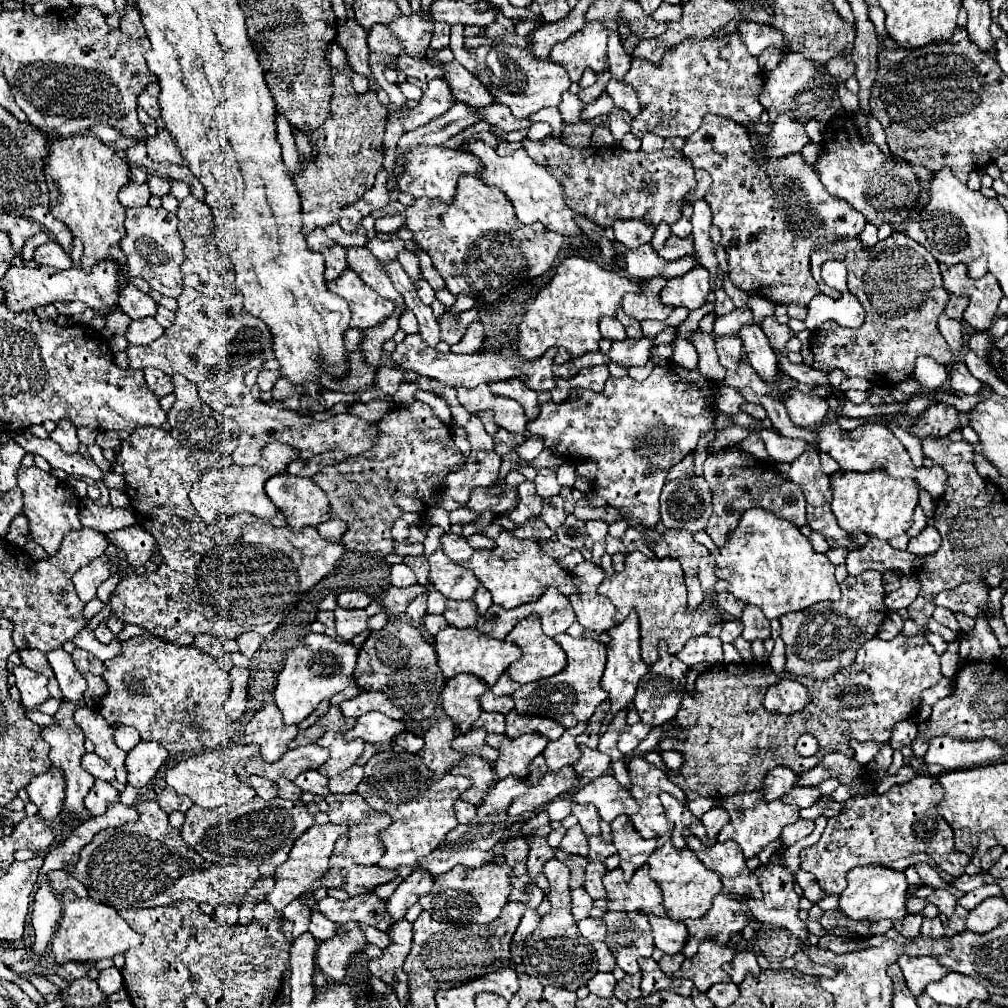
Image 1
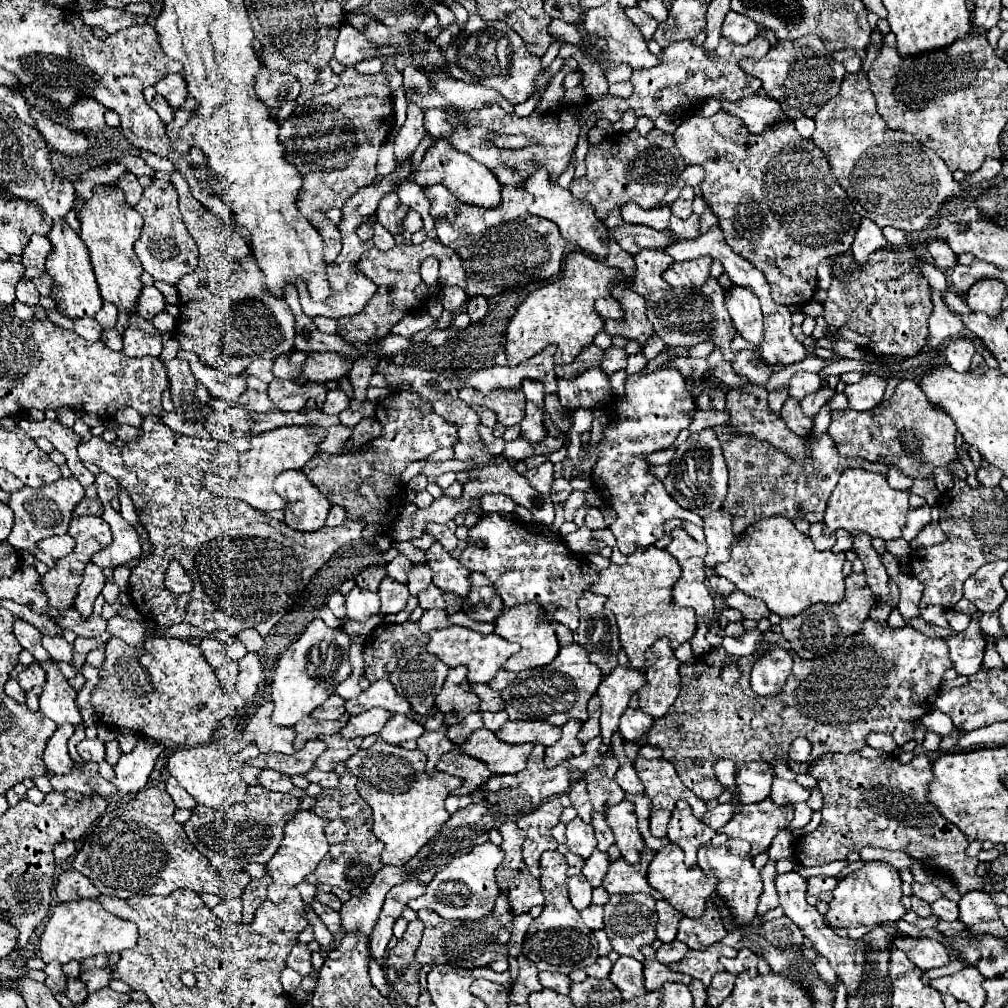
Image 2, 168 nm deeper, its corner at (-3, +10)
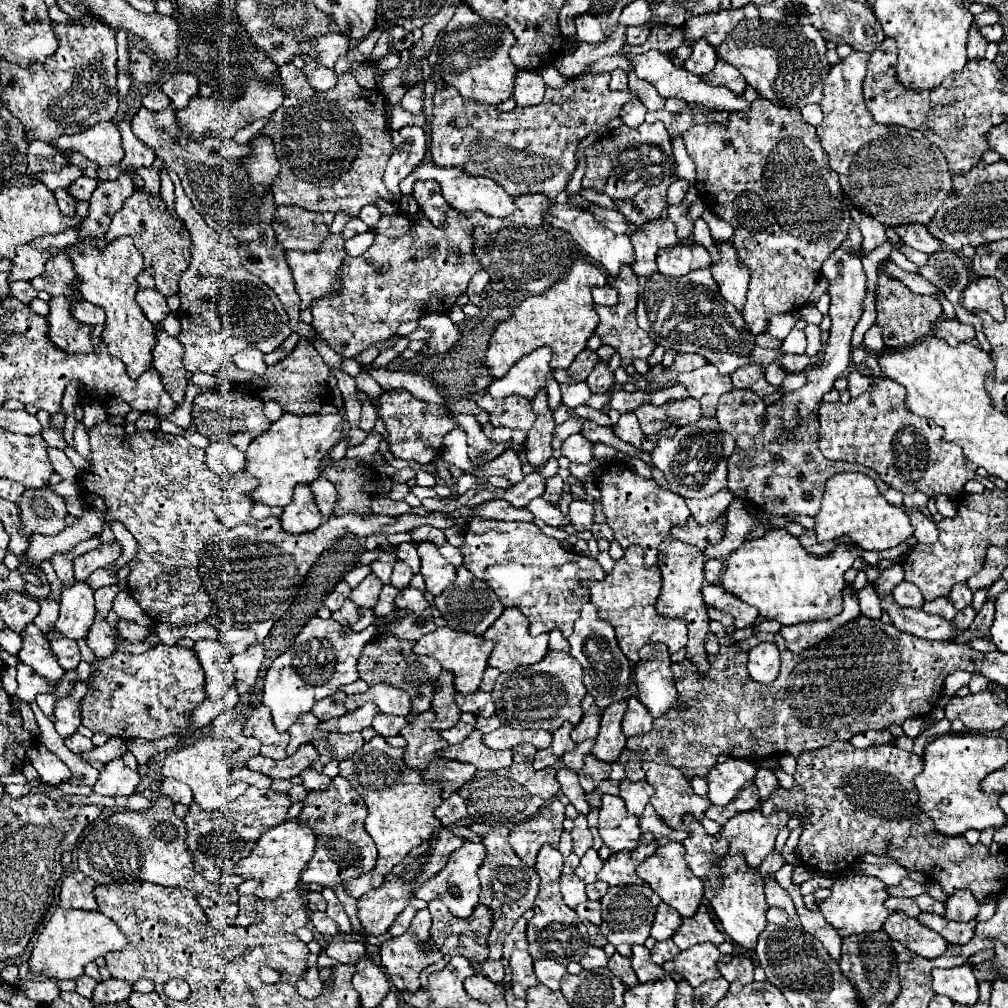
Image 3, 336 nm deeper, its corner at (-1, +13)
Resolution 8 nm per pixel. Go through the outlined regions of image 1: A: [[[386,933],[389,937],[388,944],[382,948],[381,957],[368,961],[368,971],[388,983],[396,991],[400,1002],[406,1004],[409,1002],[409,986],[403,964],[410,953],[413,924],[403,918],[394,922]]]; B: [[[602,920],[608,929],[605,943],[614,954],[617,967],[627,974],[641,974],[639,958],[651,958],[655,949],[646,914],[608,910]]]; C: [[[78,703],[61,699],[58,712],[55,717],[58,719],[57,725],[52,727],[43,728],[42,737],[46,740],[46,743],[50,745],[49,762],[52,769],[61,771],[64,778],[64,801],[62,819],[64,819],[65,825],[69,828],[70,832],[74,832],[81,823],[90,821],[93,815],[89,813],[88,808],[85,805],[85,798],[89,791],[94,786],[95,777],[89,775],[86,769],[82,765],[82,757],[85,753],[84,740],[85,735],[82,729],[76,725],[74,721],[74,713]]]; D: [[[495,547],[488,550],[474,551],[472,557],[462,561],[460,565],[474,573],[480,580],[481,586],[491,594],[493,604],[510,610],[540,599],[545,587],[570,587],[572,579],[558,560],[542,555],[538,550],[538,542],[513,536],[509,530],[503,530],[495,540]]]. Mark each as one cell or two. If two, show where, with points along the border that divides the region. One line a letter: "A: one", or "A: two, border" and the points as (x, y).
A: one
B: one
C: one
D: one

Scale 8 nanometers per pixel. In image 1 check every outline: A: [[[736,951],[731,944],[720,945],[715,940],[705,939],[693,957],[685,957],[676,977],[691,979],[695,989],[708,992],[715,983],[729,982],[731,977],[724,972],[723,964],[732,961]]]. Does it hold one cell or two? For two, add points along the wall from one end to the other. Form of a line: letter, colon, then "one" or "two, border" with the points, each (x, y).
A: one

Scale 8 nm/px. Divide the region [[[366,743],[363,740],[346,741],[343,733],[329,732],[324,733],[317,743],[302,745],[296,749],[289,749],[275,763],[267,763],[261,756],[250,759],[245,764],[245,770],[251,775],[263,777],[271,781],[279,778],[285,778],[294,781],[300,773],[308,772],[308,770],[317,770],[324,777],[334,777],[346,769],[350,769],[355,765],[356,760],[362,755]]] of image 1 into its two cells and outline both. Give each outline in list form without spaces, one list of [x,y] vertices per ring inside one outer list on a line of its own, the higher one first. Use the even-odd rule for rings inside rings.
[[[324,733],[317,744],[328,749],[329,758],[324,764],[318,767],[319,773],[324,777],[334,777],[346,769],[355,765],[356,760],[362,755],[364,745],[363,740],[346,741],[343,733]]]
[[[311,743],[287,750],[275,763],[267,763],[261,756],[254,757],[247,761],[245,770],[251,775],[271,781],[279,778],[294,781],[294,778],[300,773],[318,770],[318,767],[328,761],[328,758],[328,749],[317,743]]]

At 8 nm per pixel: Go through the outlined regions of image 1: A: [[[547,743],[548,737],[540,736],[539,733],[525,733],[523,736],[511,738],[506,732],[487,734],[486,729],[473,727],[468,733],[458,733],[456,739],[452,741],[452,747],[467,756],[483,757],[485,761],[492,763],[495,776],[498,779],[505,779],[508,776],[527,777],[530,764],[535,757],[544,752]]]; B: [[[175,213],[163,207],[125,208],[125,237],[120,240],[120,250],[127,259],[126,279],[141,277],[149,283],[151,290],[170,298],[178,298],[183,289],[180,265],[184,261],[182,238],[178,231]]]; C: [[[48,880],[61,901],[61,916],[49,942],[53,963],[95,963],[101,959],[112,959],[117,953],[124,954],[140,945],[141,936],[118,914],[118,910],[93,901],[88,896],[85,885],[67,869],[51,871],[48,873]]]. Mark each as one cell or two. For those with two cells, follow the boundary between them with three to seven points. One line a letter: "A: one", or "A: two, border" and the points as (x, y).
A: two, border (487, 734), (485, 740), (499, 753), (492, 763)
B: one
C: two, border (58, 895), (65, 889), (68, 889), (78, 896), (87, 896)

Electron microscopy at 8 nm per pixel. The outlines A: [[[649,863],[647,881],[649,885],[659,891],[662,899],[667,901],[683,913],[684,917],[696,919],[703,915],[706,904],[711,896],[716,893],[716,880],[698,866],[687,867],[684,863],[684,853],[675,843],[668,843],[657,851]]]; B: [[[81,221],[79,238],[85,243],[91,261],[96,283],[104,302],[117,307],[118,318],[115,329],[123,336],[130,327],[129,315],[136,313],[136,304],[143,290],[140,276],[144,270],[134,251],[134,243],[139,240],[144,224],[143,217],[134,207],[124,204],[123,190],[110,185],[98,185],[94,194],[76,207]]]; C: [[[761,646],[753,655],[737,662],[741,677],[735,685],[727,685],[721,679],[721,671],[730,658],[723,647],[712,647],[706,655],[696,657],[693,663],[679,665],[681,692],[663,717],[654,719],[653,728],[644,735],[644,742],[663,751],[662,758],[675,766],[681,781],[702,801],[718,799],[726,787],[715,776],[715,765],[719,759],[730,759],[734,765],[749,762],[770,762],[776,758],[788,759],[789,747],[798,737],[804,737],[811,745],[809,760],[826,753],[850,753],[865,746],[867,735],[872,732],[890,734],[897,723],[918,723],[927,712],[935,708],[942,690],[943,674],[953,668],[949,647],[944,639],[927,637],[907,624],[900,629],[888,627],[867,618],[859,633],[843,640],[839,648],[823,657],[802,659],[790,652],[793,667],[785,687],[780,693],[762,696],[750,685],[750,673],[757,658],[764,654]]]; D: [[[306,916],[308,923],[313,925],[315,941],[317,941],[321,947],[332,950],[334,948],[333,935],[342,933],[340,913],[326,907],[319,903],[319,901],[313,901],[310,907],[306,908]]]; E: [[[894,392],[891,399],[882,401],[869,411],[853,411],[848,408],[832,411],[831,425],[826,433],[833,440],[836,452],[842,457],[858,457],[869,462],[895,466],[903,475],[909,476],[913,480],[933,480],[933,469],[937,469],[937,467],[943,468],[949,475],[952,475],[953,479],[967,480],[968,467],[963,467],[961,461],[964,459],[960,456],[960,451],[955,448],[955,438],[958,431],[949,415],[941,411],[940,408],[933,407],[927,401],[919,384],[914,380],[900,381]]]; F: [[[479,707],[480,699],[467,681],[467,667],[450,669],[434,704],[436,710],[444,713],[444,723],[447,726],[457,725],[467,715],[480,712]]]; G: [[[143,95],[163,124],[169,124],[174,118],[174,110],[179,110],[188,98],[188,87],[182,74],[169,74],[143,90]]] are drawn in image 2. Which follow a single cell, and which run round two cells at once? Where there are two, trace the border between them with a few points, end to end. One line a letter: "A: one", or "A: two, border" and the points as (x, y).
A: one
B: one
C: one
D: two, border (308, 907), (321, 921), (332, 935)
E: one
F: one
G: two, border (154, 86), (163, 98), (173, 110)

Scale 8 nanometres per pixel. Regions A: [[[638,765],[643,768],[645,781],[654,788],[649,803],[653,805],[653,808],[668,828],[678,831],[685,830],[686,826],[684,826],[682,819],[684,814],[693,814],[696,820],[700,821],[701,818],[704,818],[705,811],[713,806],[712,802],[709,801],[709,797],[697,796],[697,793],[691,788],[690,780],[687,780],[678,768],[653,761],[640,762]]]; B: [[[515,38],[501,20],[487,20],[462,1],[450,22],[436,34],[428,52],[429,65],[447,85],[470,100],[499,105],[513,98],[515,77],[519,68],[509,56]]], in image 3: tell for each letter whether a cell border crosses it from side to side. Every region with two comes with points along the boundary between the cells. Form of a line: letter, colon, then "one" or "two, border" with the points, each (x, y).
A: one
B: one

